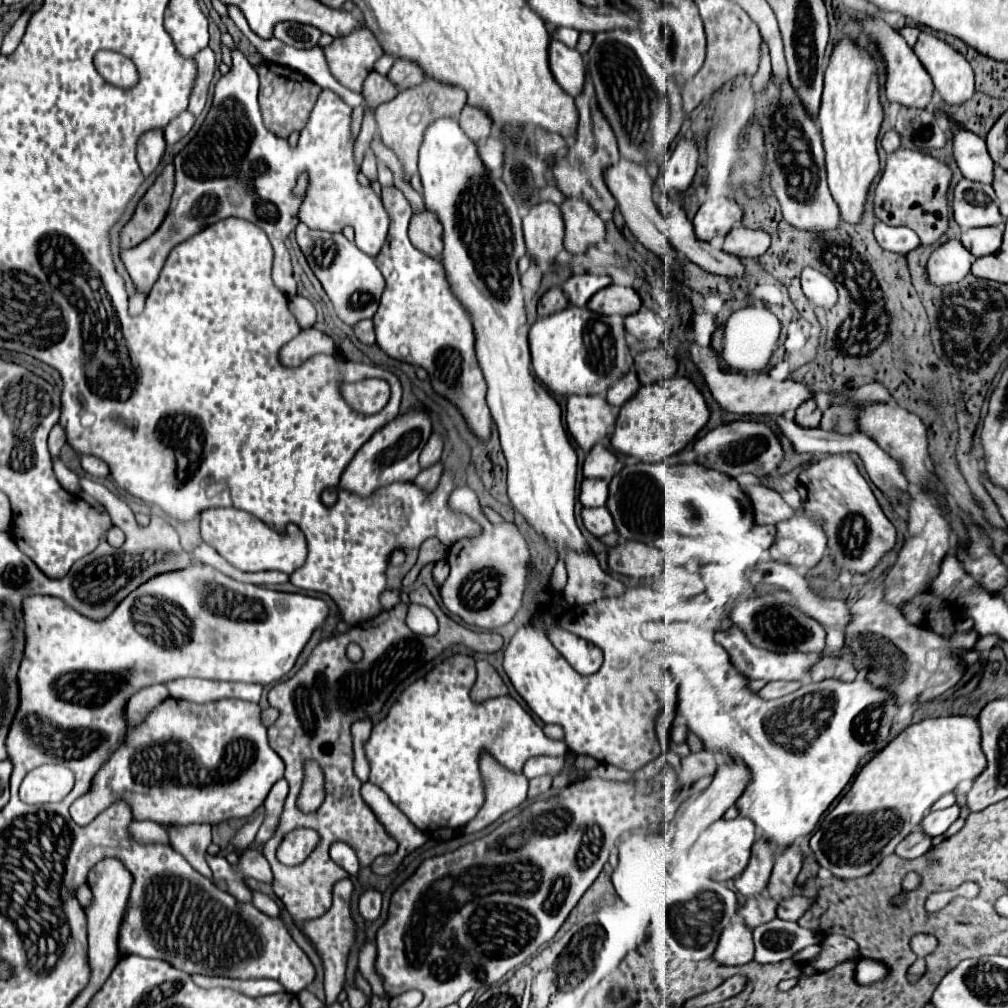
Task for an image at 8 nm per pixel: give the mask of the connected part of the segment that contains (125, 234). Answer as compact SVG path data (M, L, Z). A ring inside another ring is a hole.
M165 165L163 171L157 175L155 183L147 189L147 193L139 199L133 217L119 233L119 247L135 247L139 241L147 239L155 229L161 225L163 215L169 209L171 193L175 185L173 167Z

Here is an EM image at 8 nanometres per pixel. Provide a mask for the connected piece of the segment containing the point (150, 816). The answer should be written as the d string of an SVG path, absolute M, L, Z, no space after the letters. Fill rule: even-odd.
M167 697L145 715L139 725L127 721L127 735L119 749L101 765L93 777L91 789L75 799L71 817L79 825L91 823L101 811L115 801L125 801L135 821L153 821L161 825L217 825L227 819L243 819L261 807L271 787L283 777L283 761L267 743L267 727L261 723L261 707L243 699L219 699L209 703L193 703Z

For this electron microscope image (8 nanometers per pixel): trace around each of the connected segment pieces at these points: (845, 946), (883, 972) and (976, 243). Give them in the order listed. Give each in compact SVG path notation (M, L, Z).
M827 935L823 941L823 951L817 959L811 961L811 965L817 967L817 971L829 971L839 963L845 963L849 959L859 957L859 945L845 935Z
M859 959L857 961L855 979L857 979L857 983L869 985L869 983L883 981L887 977L887 973L889 973L889 969L881 961L875 961L875 959Z
M979 227L979 229L963 231L961 243L967 251L971 251L971 255L985 257L999 251L1001 237L1003 237L1001 227Z

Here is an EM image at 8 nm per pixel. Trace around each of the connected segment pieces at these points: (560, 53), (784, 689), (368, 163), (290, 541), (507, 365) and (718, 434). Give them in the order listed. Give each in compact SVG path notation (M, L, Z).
M553 39L549 45L549 63L557 83L571 97L577 97L583 91L585 75L587 75L583 57L575 49L569 49L565 43Z
M771 681L761 691L757 691L757 695L761 699L777 699L777 697L783 697L783 695L799 689L799 687L801 687L799 681L793 681L793 683L791 681Z
M369 151L367 155L365 155L365 161L363 161L363 167L361 167L361 171L367 175L367 179L373 183L375 179L377 179L377 167L375 167L375 157L373 157L373 153Z
M217 507L217 509L203 511L201 513L201 535L207 545L215 547L219 555L223 555L229 563L233 563L241 571L277 569L277 571L291 575L307 559L307 541L297 525L289 523L283 533L277 533L267 523L259 521L247 511L233 509L233 507Z
M437 119L431 129L427 129L421 151L419 151L419 173L423 183L423 199L427 211L431 211L443 225L443 267L447 281L451 283L453 295L461 301L469 313L475 331L475 355L483 377L487 381L487 405L491 409L493 421L501 435L501 447L509 465L507 491L511 505L525 515L525 519L539 531L549 547L557 553L557 547L589 549L575 523L575 475L577 475L577 453L571 447L563 423L561 409L555 399L547 393L541 383L535 383L531 375L531 357L527 345L527 333L521 331L527 323L523 289L517 273L517 261L527 253L521 217L517 213L517 203L503 185L499 177L493 177L481 163L477 147L461 131L455 119Z
M733 421L721 427L715 427L705 437L697 439L693 445L697 453L697 463L715 471L721 471L729 477L739 477L741 473L753 473L757 477L765 477L777 469L783 457L783 447L777 433L761 421Z

